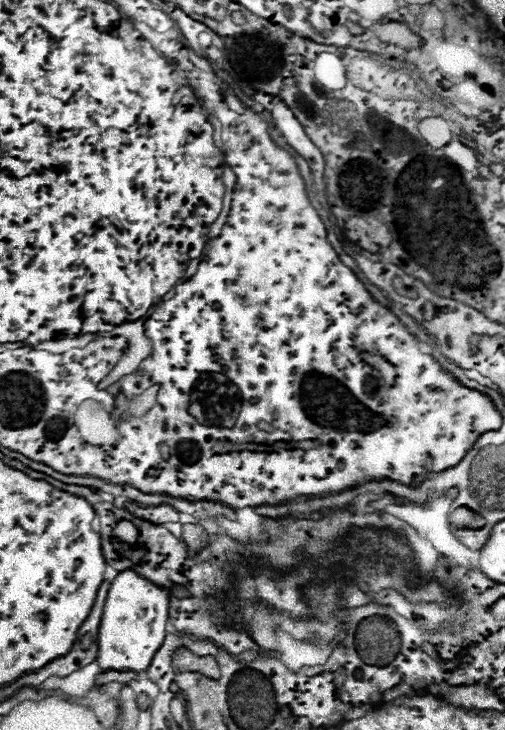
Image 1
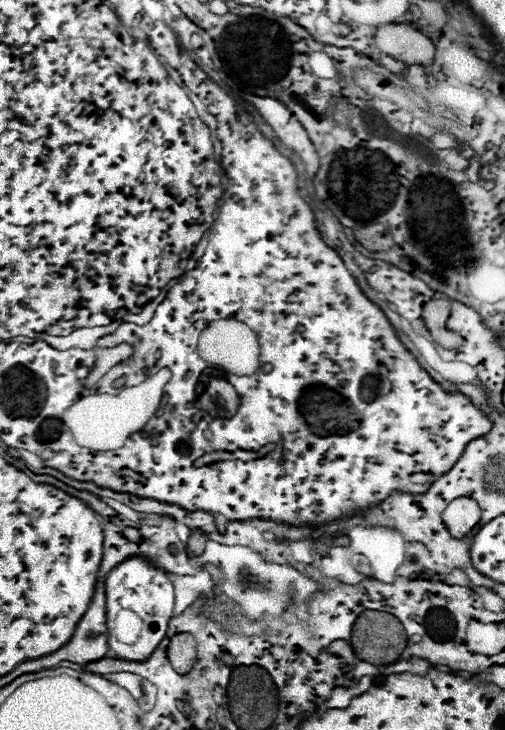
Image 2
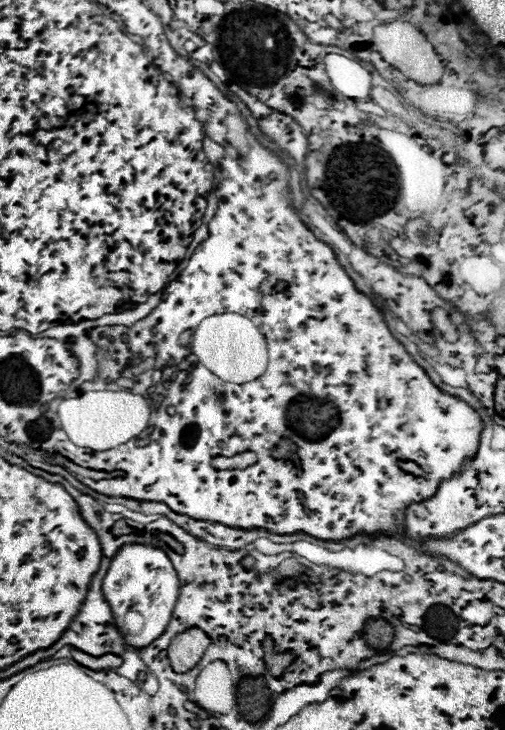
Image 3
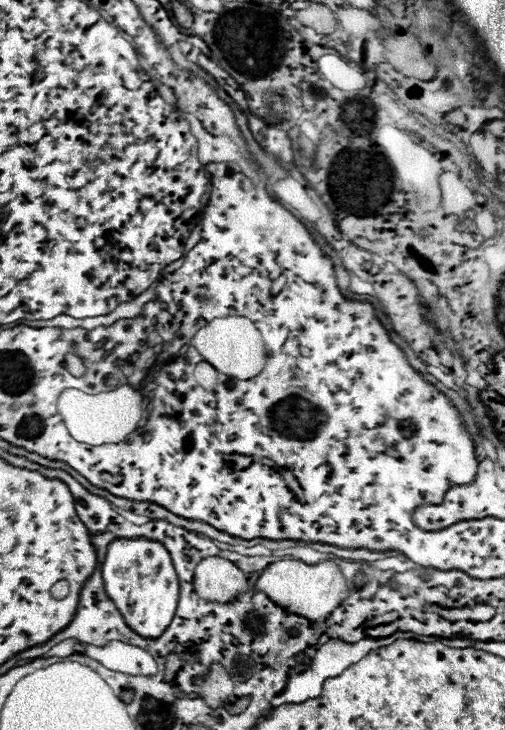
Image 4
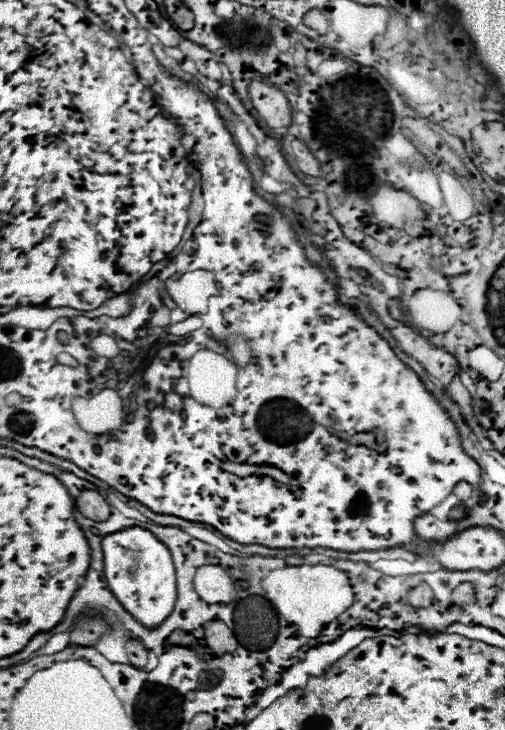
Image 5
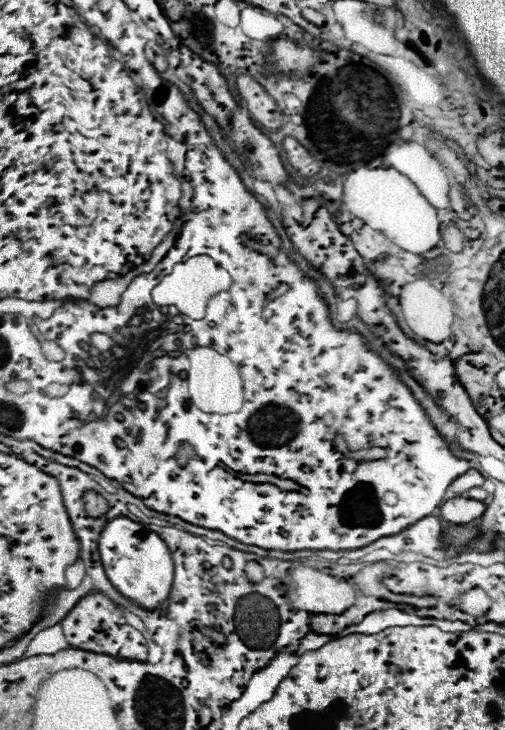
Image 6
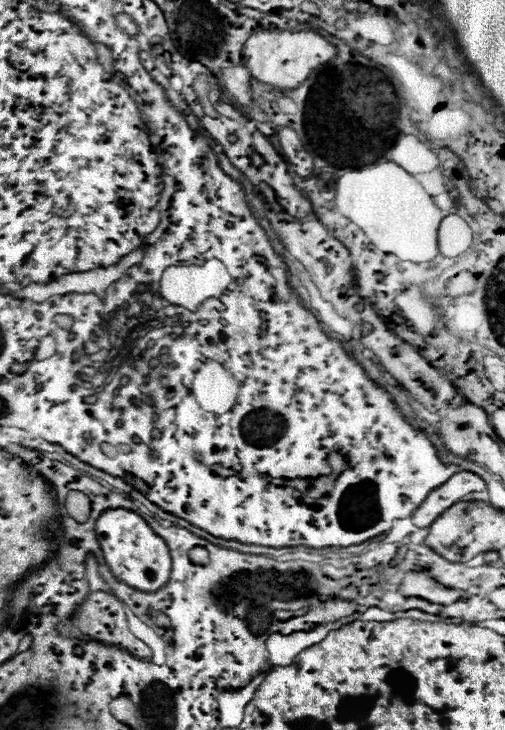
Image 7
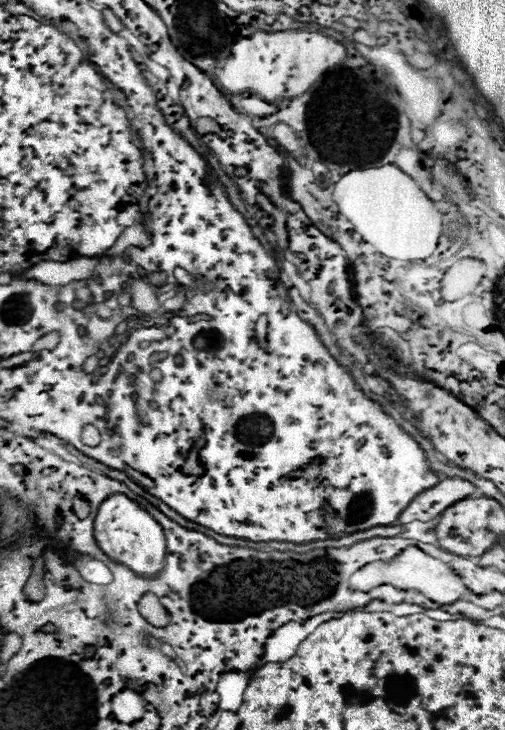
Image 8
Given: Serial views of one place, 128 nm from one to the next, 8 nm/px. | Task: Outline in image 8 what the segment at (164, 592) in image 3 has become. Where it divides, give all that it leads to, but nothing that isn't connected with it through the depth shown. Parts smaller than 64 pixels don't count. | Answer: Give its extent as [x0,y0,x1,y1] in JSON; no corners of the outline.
[94,494,166,576]

